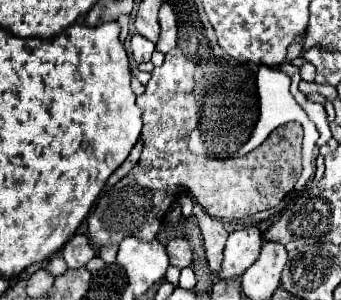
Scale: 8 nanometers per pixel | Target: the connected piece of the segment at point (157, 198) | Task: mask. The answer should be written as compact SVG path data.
M176 46L166 54L160 68L152 70L146 92L138 96L144 110L142 154L138 164L100 200L86 220L86 232L94 246L116 242L128 234L152 240L162 218L178 196L178 188L188 190L196 202L220 220L242 220L256 212L274 208L296 184L302 172L302 126L298 122L276 128L256 150L228 159L196 156L188 150L188 134L196 128L200 114L194 98L194 62Z

